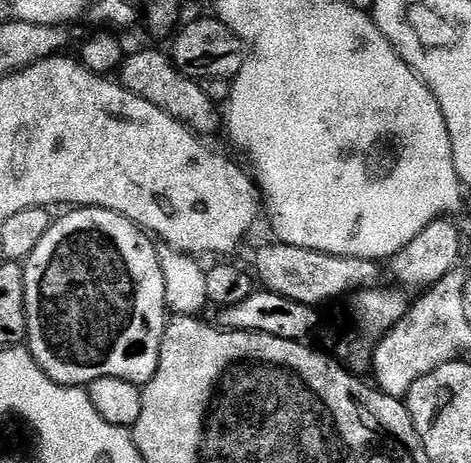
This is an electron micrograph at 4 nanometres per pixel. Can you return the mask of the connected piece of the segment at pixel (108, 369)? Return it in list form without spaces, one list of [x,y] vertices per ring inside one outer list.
[[[85,206],[69,209],[67,213],[69,214],[61,222],[60,219],[53,221],[52,225],[48,227],[46,236],[42,236],[42,240],[38,240],[34,252],[22,266],[24,272],[24,311],[26,312],[26,328],[28,329],[26,349],[32,353],[34,360],[46,372],[46,376],[63,386],[86,388],[94,380],[117,378],[143,387],[158,372],[158,360],[162,352],[162,340],[166,325],[166,317],[164,318],[164,314],[166,315],[166,284],[159,264],[157,243],[135,222],[118,212],[110,212],[97,206]]]

